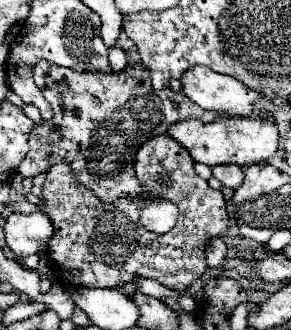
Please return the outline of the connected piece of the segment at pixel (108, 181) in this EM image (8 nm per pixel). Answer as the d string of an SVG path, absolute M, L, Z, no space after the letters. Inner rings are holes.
M39 61L33 67L33 81L43 91L55 113L53 119L33 127L29 137L31 151L19 165L17 173L23 177L37 177L55 163L67 163L75 177L105 203L119 201L121 197L147 197L143 185L133 173L139 145L157 135L157 123L169 127L187 117L205 121L207 111L183 93L171 89L155 91L145 85L145 73L135 71L131 75L129 67L131 65L119 75L77 73L49 61Z

